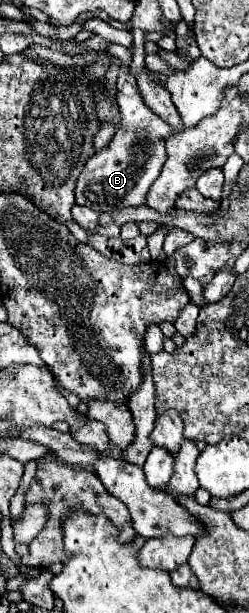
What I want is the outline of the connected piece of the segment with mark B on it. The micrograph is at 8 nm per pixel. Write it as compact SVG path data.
M121 67L117 85L121 125L111 143L85 163L85 169L79 175L75 189L77 203L87 205L97 213L107 211L107 207L139 207L145 203L145 195L153 181L159 177L165 163L165 141L171 135L169 125L147 105L143 105L136 79L129 75L127 67Z

